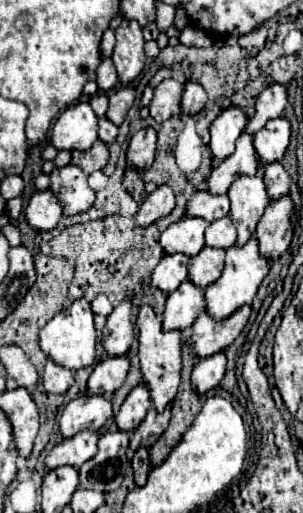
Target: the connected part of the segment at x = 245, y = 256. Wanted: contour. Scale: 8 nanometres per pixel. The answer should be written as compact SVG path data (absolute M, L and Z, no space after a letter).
M249 239L243 247L229 247L227 249L227 259L225 259L225 269L223 275L205 289L205 311L207 315L213 315L213 319L221 321L233 315L243 305L251 305L261 281L269 273L269 261L259 255L259 247L255 239Z

